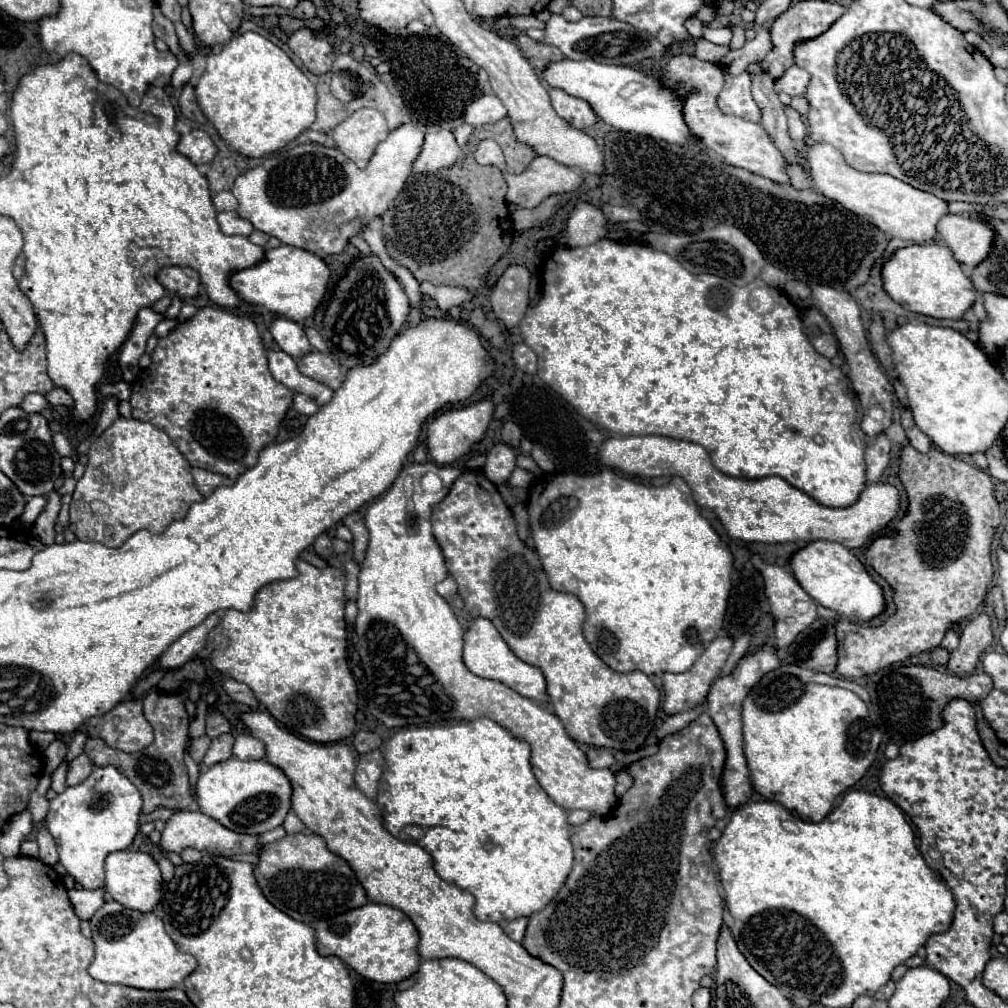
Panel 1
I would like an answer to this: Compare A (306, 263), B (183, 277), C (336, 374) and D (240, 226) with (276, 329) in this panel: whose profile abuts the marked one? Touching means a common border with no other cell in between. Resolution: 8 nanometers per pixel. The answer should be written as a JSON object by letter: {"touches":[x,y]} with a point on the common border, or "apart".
{"A":{"touches":[290,318]},"B":"apart","C":{"touches":[304,354]},"D":"apart"}

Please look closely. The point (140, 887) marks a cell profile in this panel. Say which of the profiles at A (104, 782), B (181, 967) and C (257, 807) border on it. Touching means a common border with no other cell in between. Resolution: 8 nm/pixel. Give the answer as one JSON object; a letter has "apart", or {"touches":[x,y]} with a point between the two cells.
{"A":{"touches":[104,861]},"B":{"touches":[130,908]},"C":"apart"}

